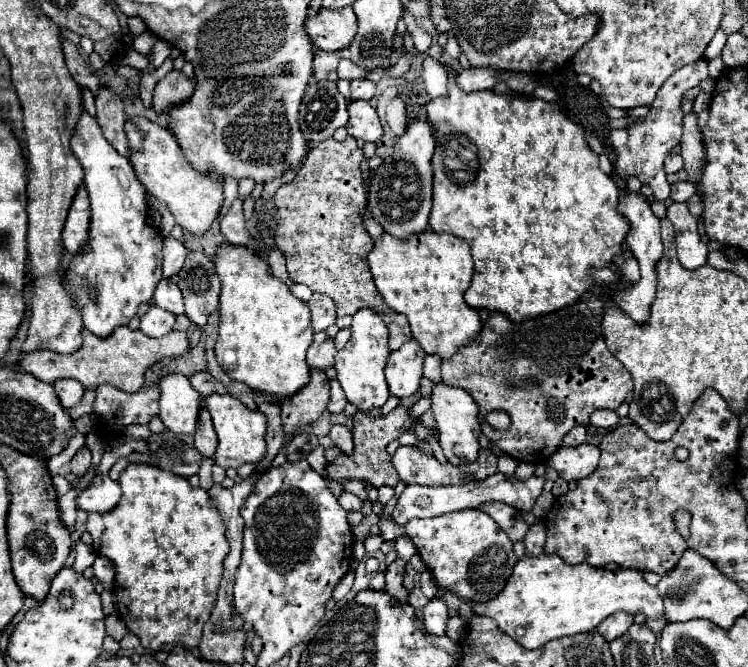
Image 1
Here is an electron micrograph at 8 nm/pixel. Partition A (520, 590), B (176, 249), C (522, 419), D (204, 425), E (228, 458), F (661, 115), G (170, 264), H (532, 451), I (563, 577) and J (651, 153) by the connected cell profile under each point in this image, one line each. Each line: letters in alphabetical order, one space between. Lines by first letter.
A I
B G
C H
D
E
F J

